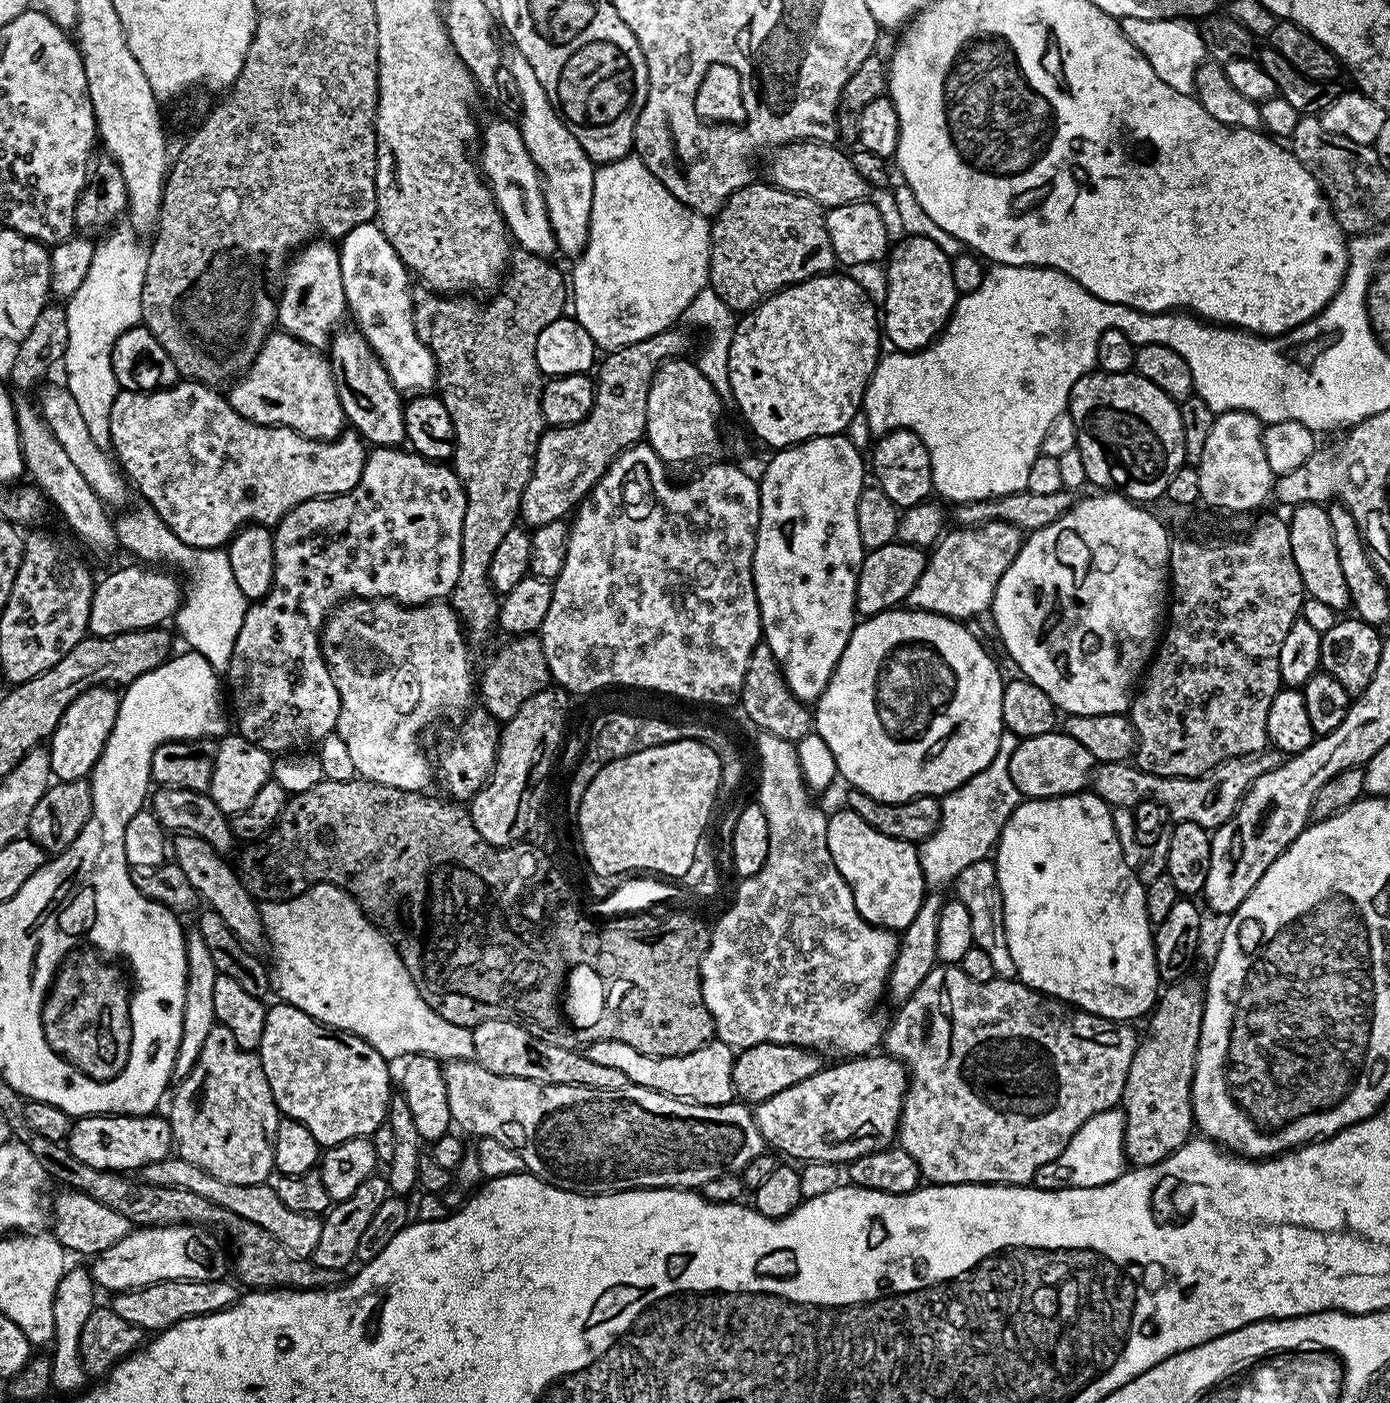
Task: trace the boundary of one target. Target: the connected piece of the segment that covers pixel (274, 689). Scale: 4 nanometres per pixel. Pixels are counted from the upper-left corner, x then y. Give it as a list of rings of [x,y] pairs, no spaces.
[[[373,447],[367,453],[362,478],[349,492],[341,496],[320,496],[317,500],[307,500],[294,510],[290,510],[274,528],[274,582],[272,589],[262,599],[249,603],[246,614],[242,618],[242,630],[238,630],[238,638],[234,642],[234,654],[230,658],[230,666],[226,673],[226,688],[232,691],[232,704],[236,707],[236,720],[240,723],[239,735],[245,736],[270,754],[288,754],[293,750],[304,750],[307,744],[319,745],[327,736],[333,735],[340,713],[340,694],[336,680],[324,661],[324,651],[320,649],[320,633],[324,630],[324,622],[328,613],[337,604],[359,598],[362,600],[396,600],[400,604],[415,606],[443,601],[451,597],[460,573],[462,558],[462,518],[466,514],[466,494],[455,471],[447,463],[428,460],[417,452],[405,450],[403,447]]]

